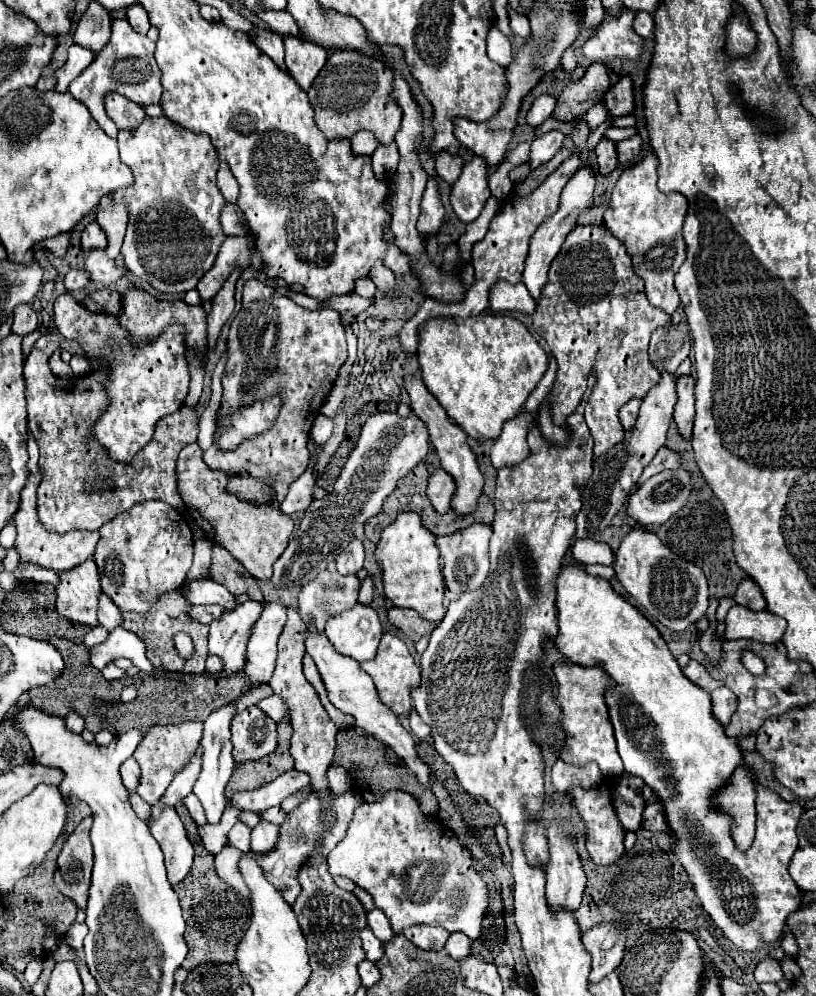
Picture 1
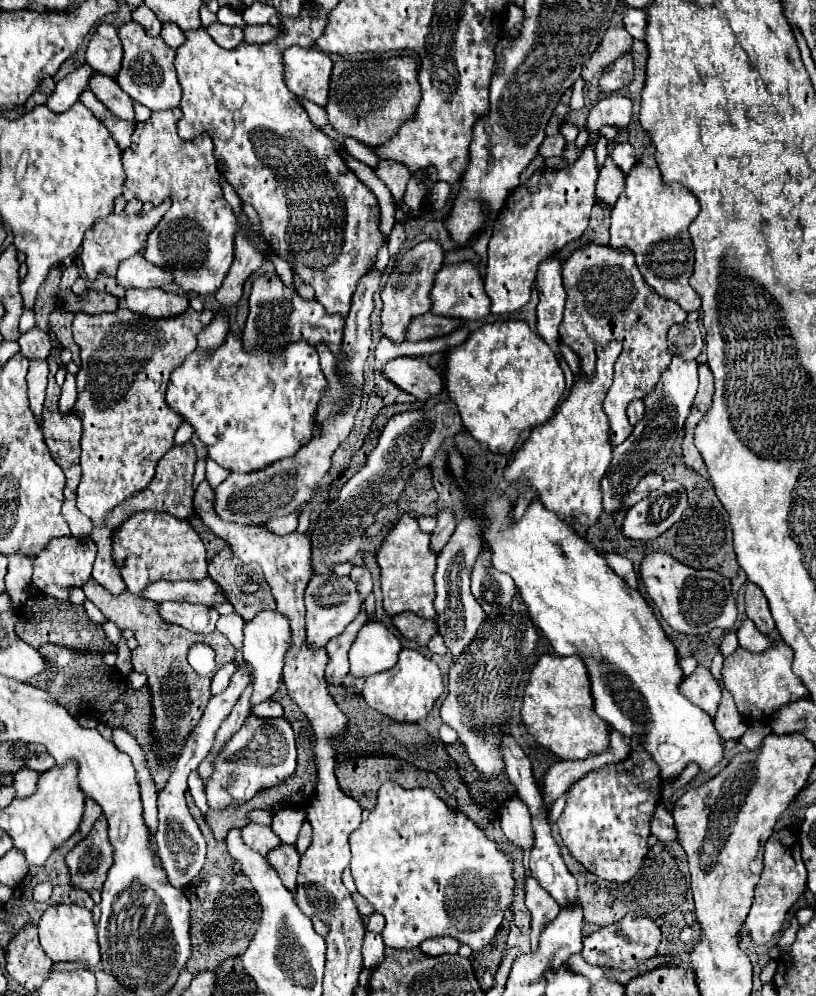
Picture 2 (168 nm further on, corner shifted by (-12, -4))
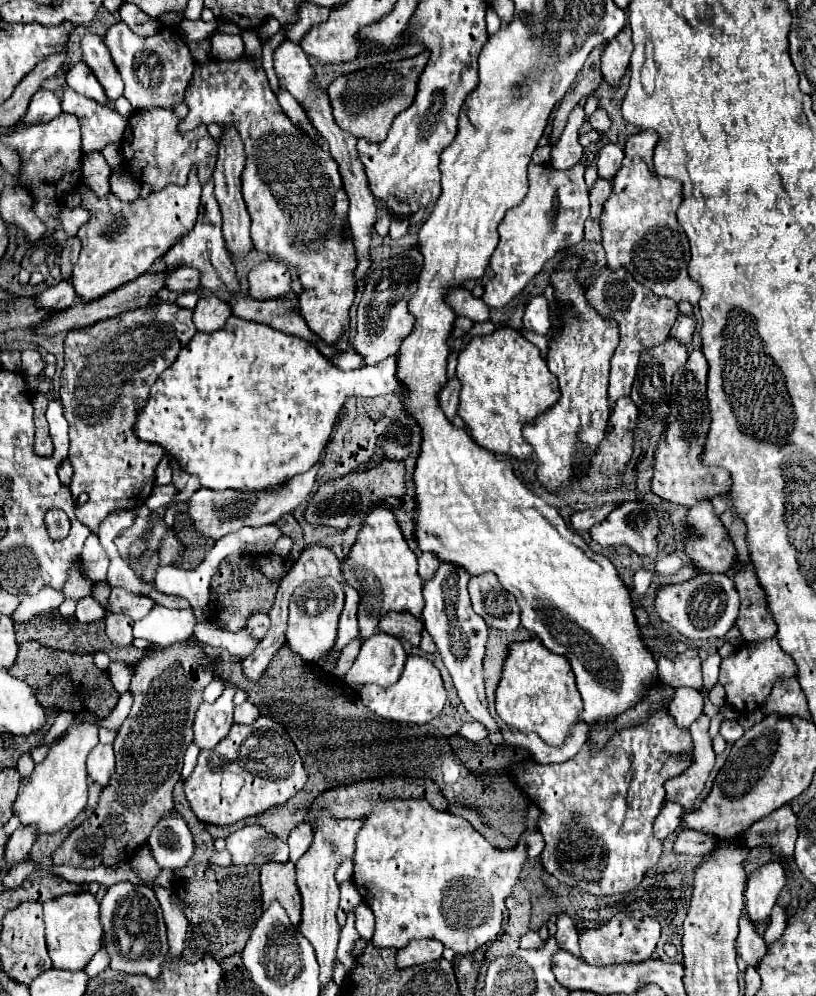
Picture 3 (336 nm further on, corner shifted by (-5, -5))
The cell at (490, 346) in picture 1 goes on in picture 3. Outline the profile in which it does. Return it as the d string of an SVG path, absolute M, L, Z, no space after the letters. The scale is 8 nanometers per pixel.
M501 326L489 336L471 338L469 344L461 350L457 362L457 378L461 382L461 402L457 414L469 428L471 438L489 452L507 454L513 458L531 458L533 448L529 448L529 444L523 440L521 428L525 422L531 422L535 416L539 416L559 400L559 382L549 372L547 362L539 356L539 348L533 346L519 330Z

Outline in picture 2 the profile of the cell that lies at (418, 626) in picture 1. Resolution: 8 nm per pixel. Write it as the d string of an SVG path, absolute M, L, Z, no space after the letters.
M400 613L392 617L392 623L406 639L416 641L418 645L426 645L432 639L432 635L438 633L436 621L428 621L412 613Z

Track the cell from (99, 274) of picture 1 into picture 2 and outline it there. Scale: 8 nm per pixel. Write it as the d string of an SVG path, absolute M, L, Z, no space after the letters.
M134 255L132 259L122 261L116 279L124 289L172 285L172 273L164 267L154 267L154 263L144 259L144 255Z

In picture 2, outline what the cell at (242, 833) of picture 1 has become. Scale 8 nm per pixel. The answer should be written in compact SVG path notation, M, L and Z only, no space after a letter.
M250 823L246 825L242 831L242 841L244 845L248 845L252 851L260 853L260 855L268 855L268 851L280 847L280 839L278 835L270 829L270 825L258 825L258 823Z

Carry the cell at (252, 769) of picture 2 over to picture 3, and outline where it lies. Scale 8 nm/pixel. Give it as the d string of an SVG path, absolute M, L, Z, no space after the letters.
M259 716L259 720L247 726L233 724L231 732L215 748L199 754L193 774L189 776L189 780L185 780L185 796L201 822L223 826L265 812L277 804L285 804L297 790L303 788L305 780L307 776L303 770L303 762L285 728L267 716Z

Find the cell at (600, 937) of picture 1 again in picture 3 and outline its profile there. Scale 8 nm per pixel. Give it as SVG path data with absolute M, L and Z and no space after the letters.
M619 912L601 928L585 930L579 934L579 948L585 962L593 966L619 964L619 962L643 962L649 960L659 942L659 922L643 912Z

